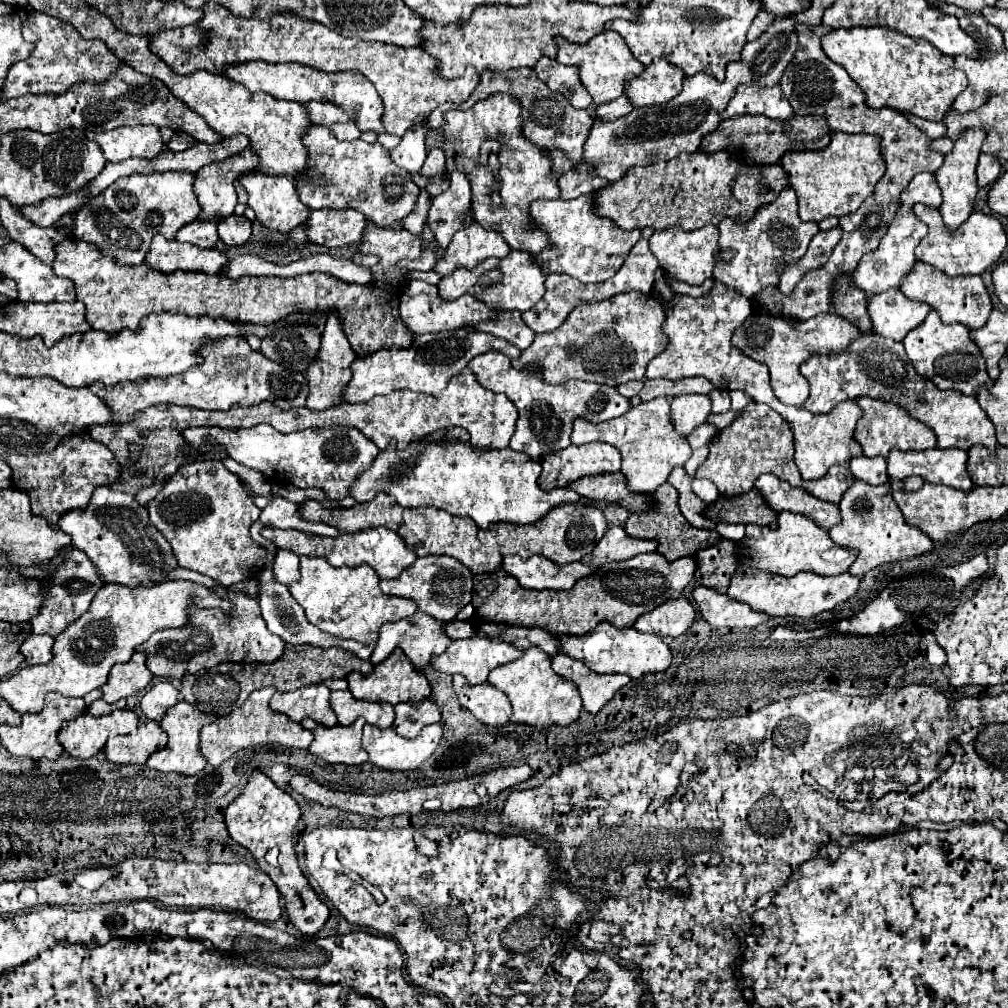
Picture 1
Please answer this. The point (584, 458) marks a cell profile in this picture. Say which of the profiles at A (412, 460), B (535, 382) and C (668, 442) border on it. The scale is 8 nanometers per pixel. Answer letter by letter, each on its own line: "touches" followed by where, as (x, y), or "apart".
A: touches (539, 476)
B: touches (554, 451)
C: touches (603, 442)

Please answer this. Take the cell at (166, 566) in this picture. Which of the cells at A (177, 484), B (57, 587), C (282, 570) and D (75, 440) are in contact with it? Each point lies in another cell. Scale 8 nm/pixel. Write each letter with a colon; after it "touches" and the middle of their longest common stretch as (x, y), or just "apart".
A: touches (163, 535)
B: touches (90, 560)
C: apart
D: touches (85, 506)

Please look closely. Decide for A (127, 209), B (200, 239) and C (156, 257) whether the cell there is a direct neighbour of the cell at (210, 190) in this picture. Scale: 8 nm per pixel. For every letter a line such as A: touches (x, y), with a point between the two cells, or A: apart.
A: touches (196, 195)
B: touches (210, 217)
C: apart

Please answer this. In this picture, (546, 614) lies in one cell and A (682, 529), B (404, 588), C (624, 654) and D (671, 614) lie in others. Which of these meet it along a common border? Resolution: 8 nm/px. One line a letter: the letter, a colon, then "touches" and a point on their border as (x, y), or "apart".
A: touches (671, 560)
B: touches (472, 589)
C: touches (594, 628)
D: touches (656, 606)

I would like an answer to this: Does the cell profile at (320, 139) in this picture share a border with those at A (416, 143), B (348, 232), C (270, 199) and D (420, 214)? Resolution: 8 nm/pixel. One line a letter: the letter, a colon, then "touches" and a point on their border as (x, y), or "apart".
A: touches (397, 164)
B: touches (343, 208)
C: touches (299, 198)
D: touches (414, 206)

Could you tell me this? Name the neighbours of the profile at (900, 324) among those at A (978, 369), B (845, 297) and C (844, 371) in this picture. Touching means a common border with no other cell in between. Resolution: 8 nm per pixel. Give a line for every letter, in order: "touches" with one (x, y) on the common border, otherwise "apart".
A: touches (916, 326)
B: touches (868, 315)
C: touches (885, 337)

